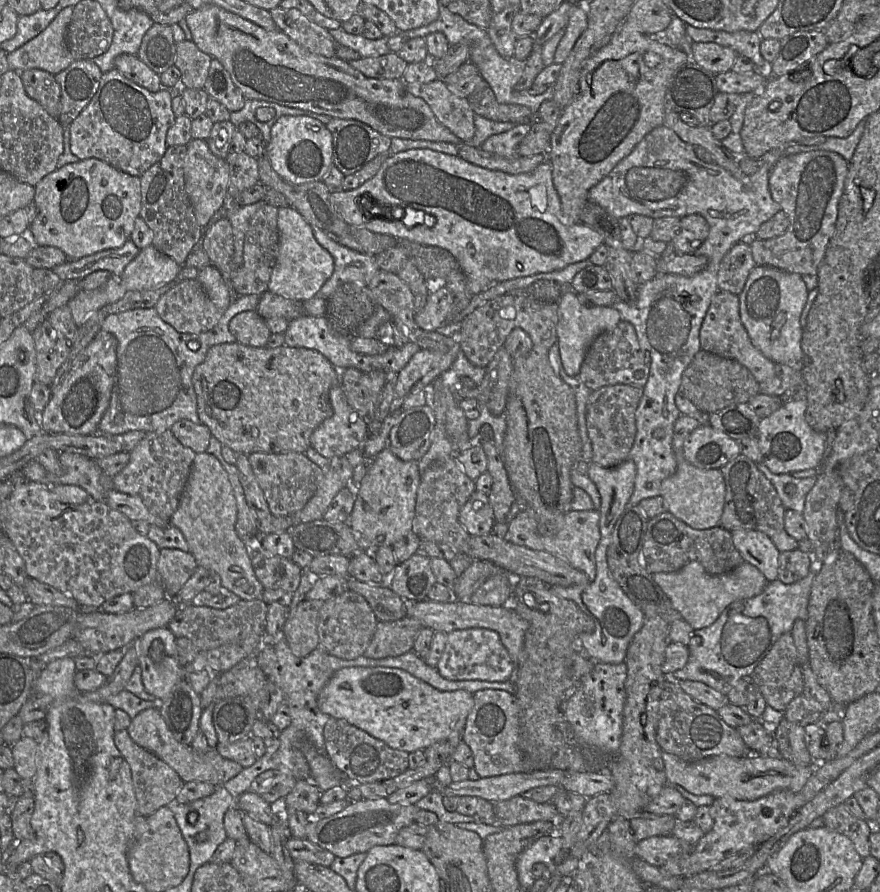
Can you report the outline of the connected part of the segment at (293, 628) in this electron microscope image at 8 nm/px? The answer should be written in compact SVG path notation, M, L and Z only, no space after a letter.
M304 600L290 611L284 636L296 657L305 657L319 647L317 624L323 604L322 600Z

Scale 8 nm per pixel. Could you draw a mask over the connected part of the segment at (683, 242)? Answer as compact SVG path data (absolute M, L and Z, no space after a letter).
M690 214L682 217L680 228L670 242L674 253L694 253L708 237L709 231L709 223L702 215Z

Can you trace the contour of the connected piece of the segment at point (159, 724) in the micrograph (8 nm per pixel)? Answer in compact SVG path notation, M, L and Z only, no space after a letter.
M158 708L141 711L131 719L127 732L136 744L151 752L175 770L183 782L199 781L208 782L217 787L223 786L224 783L244 769L237 762L222 757L216 749L210 749L206 753L198 753L191 745L185 745L177 741L167 727Z

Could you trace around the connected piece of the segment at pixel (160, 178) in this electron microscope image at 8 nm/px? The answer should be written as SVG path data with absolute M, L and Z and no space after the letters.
M187 146L167 147L163 157L152 165L140 178L142 218L153 232L152 246L183 266L203 236L185 189L184 171Z

